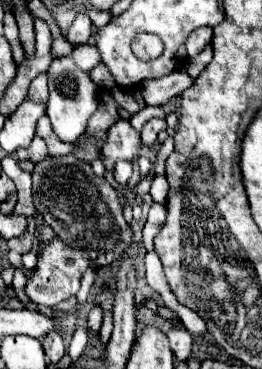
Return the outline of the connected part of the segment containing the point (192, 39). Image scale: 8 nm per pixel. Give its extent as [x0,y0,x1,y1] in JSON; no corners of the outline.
[186,26,212,58]

